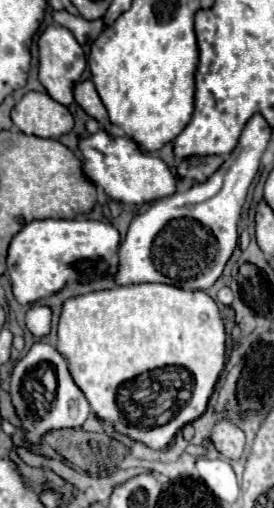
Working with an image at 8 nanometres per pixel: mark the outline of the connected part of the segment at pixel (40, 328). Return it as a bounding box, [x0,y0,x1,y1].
[26,305,52,337]

